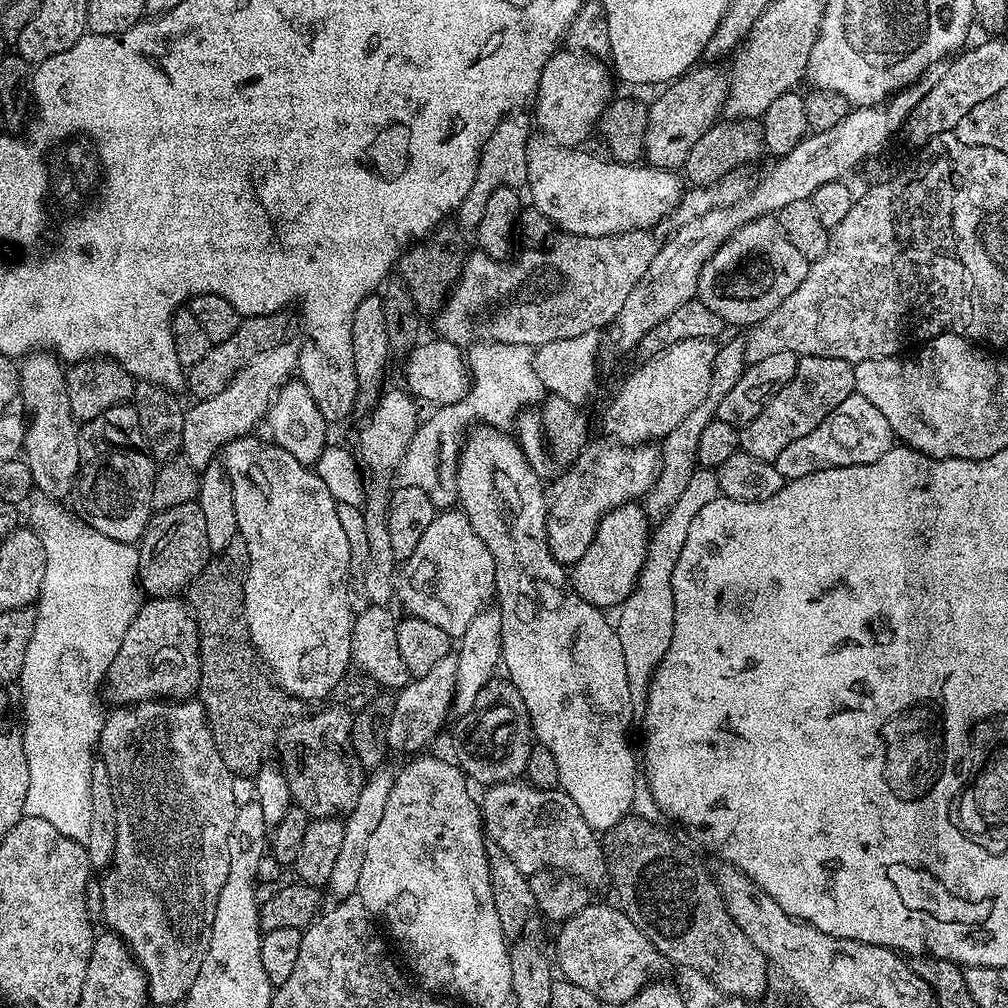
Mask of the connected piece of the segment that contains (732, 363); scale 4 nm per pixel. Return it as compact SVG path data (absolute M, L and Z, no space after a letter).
M738 338L738 340L728 340L724 345L721 343L714 356L714 370L706 398L702 398L702 402L698 402L698 406L694 406L694 410L690 410L690 414L686 414L686 418L682 418L682 422L678 422L678 426L674 426L674 430L670 430L670 434L664 437L658 450L660 471L656 474L652 489L642 497L642 507L653 525L657 526L670 514L675 502L689 485L690 478L698 471L696 455L702 430L705 426L710 426L710 422L716 419L718 402L722 402L722 398L726 398L726 394L730 394L730 386L736 385L738 378L742 378L745 367L744 340Z

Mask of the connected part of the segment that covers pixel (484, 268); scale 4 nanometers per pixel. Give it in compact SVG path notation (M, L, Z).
M635 228L609 236L565 235L557 244L528 248L513 260L495 260L482 251L473 251L473 256L471 253L465 259L464 269L448 293L443 309L435 313L436 328L440 331L437 333L459 346L476 346L481 341L539 346L558 338L578 338L578 334L604 330L624 309L626 298L630 298L634 286L638 286L642 274L646 274L646 266L654 262L662 243L656 234L652 230Z

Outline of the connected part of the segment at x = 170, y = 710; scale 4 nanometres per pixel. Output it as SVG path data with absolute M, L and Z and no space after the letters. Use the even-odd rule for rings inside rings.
M199 699L183 700L144 700L140 704L116 706L105 715L104 725L100 731L98 745L99 759L110 774L110 786L114 790L114 806L116 807L116 850L100 880L101 892L98 912L104 915L111 931L119 936L132 953L132 959L140 965L140 970L147 981L147 990L151 1003L179 1005L188 995L194 978L198 978L198 970L202 966L202 958L210 942L210 930L214 926L214 910L218 902L218 894L222 894L222 886L226 886L226 874L230 870L230 826L234 826L234 814L238 807L236 788L232 785L234 774L222 762L222 754L218 754L212 731L208 725L208 715Z

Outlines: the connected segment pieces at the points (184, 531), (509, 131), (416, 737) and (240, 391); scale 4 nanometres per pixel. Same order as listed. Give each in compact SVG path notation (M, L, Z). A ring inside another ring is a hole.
M193 502L157 511L140 537L138 547L141 589L152 598L179 597L204 573L210 559L200 505Z
M517 110L500 119L494 134L486 138L486 142L480 151L478 170L474 174L474 186L462 198L462 206L457 208L454 216L459 227L464 230L475 230L478 222L482 222L482 213L486 210L486 201L494 190L499 188L523 189L528 182L528 124L530 128L530 116L527 111Z
M449 654L437 662L426 674L409 679L408 684L395 693L390 714L390 726L386 730L389 749L396 752L419 753L440 732L448 712L453 711L452 691L456 688L456 657Z
M289 338L274 346L274 350L266 350L254 358L226 386L226 390L214 394L205 400L196 400L193 408L189 407L184 414L182 426L182 456L197 470L203 470L206 465L217 459L224 445L240 436L246 436L257 431L256 423L263 421L268 415L268 408L283 384L300 367L301 341Z

